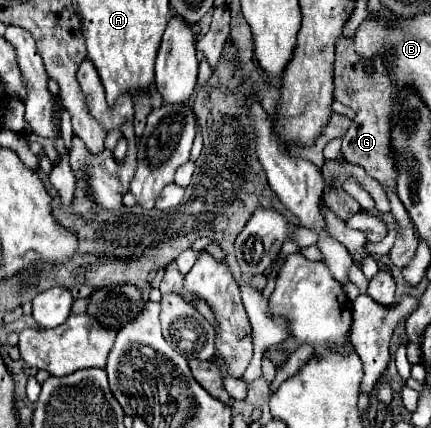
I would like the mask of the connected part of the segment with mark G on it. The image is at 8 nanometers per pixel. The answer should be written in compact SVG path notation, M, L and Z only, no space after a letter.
M340 35L336 47L336 63L334 63L334 99L356 111L356 119L352 121L346 135L342 137L342 153L352 165L364 167L368 175L380 181L384 191L390 191L396 185L396 159L390 139L392 95L394 95L394 87L384 65L378 61L374 63L372 73L364 73L362 59L354 51L352 37Z

